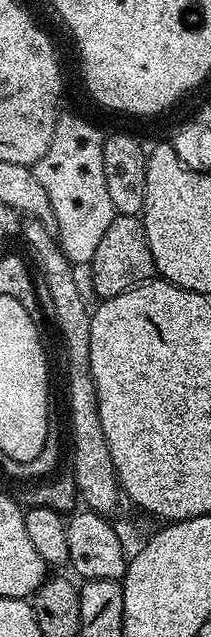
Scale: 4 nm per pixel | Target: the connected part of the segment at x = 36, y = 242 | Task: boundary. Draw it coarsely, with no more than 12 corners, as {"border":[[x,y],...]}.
{"border":[[24,223],[69,365],[71,473],[109,516],[119,483],[91,376],[91,310],[44,223]]}

